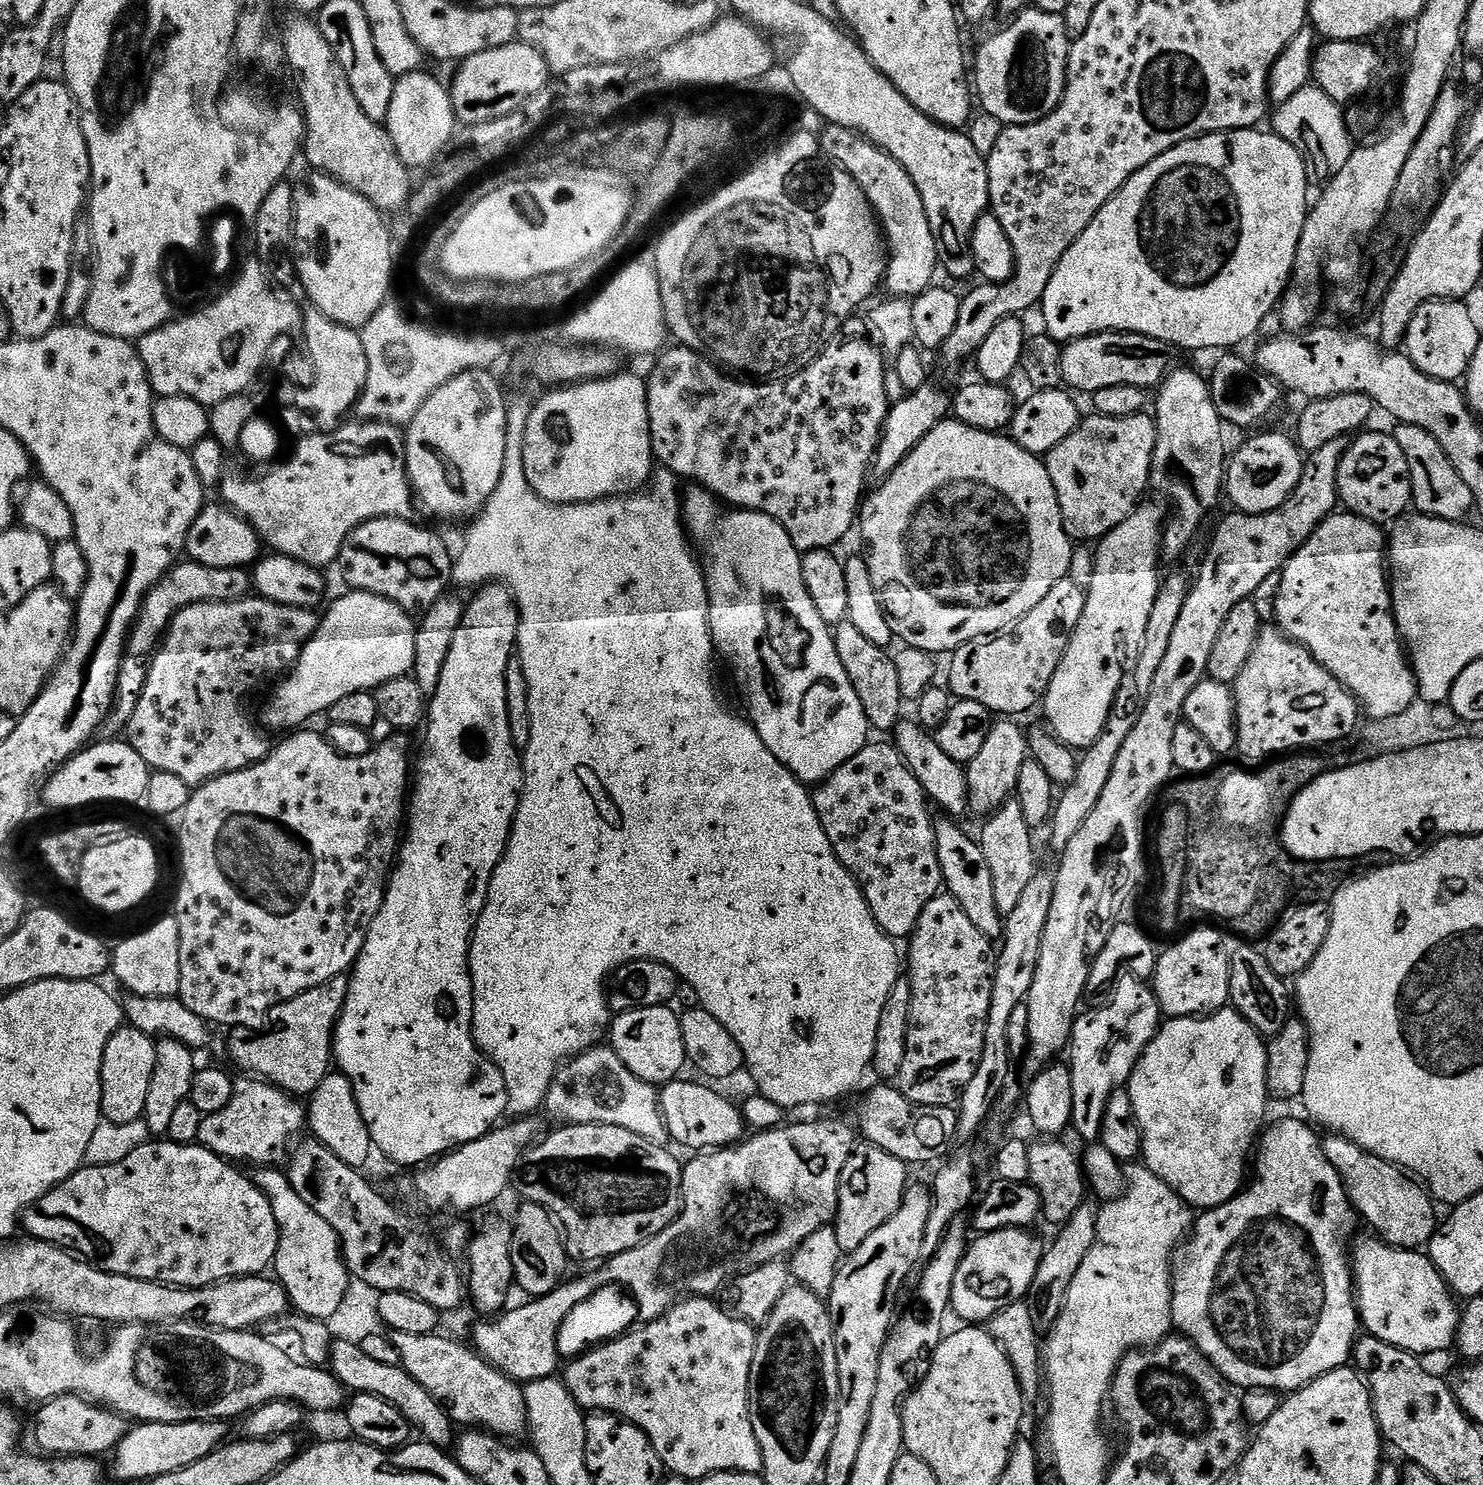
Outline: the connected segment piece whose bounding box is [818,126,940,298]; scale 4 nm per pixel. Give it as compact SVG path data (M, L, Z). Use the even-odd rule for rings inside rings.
M825 127L825 132L819 133L818 139L824 154L829 156L835 164L840 164L862 186L866 198L872 206L876 219L884 233L887 247L890 249L888 270L884 273L883 287L888 287L887 295L892 298L915 298L921 296L927 288L933 287L932 280L938 273L938 250L934 242L934 230L930 230L930 218L926 218L926 206L922 206L922 194L918 194L918 186L914 186L914 178L906 174L906 170L893 156L886 154L874 142L870 142L859 132L851 132L849 128Z

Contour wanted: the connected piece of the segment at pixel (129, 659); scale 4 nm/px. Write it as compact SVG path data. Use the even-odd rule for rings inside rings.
M178 562L162 579L144 595L144 604L136 615L136 622L128 634L128 643L124 646L124 657L116 683L116 703L104 721L103 731L109 737L116 738L127 729L130 718L140 701L142 690L146 686L148 666L164 639L172 620L186 606L195 604L217 604L243 600L253 591L252 572L248 568L219 568L202 566L191 562ZM249 591L249 592L248 592Z

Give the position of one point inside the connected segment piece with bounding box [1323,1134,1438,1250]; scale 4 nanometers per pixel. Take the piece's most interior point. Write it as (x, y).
(1386, 1197)

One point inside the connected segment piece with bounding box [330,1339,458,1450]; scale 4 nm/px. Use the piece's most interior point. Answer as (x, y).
(357, 1372)

